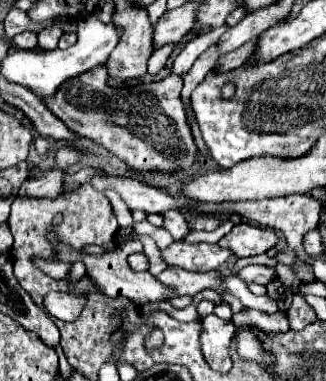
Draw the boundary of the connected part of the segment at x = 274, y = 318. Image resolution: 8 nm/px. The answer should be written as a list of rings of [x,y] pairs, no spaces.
[[[247,309],[245,313],[237,313],[237,315],[233,315],[233,323],[235,323],[235,325],[249,325],[249,323],[255,323],[257,327],[263,327],[263,329],[289,331],[287,317],[285,317],[281,311],[269,315],[269,313],[263,313],[263,311]]]

